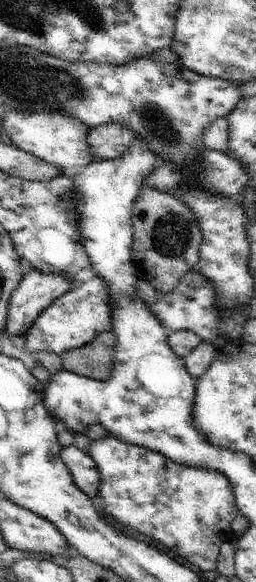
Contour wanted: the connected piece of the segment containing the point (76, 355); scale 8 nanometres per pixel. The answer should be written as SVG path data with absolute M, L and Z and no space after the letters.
M113 330L97 335L89 345L62 353L62 366L71 372L95 380L105 380L114 366L117 335Z

